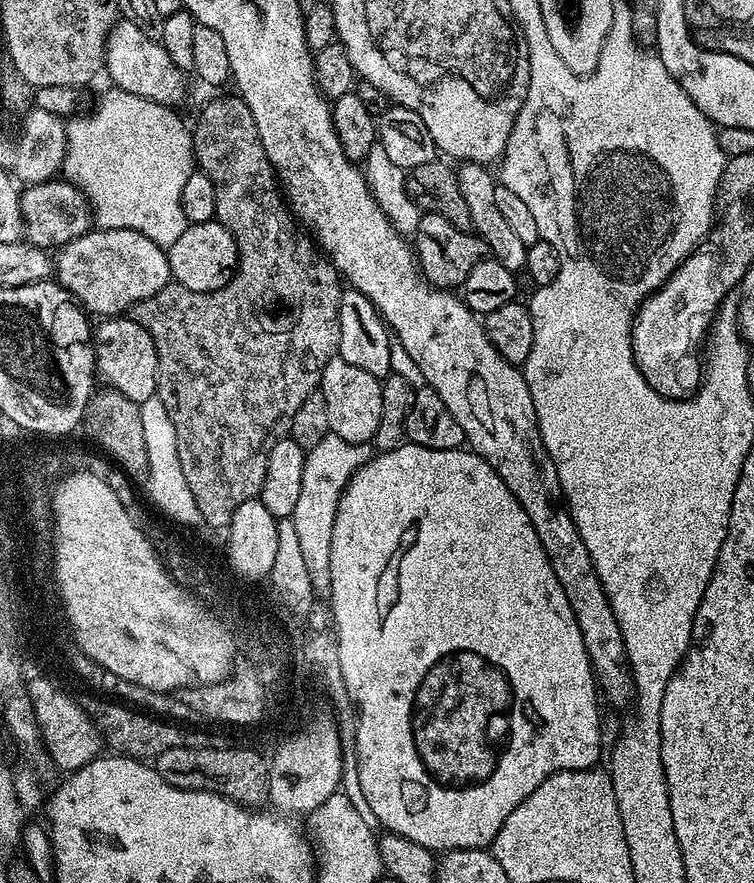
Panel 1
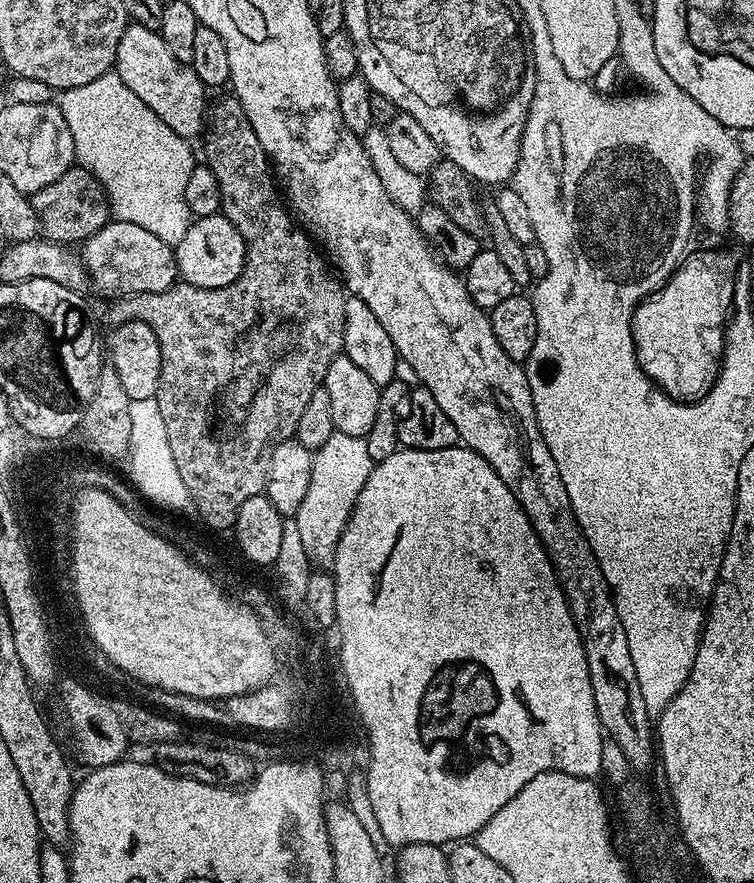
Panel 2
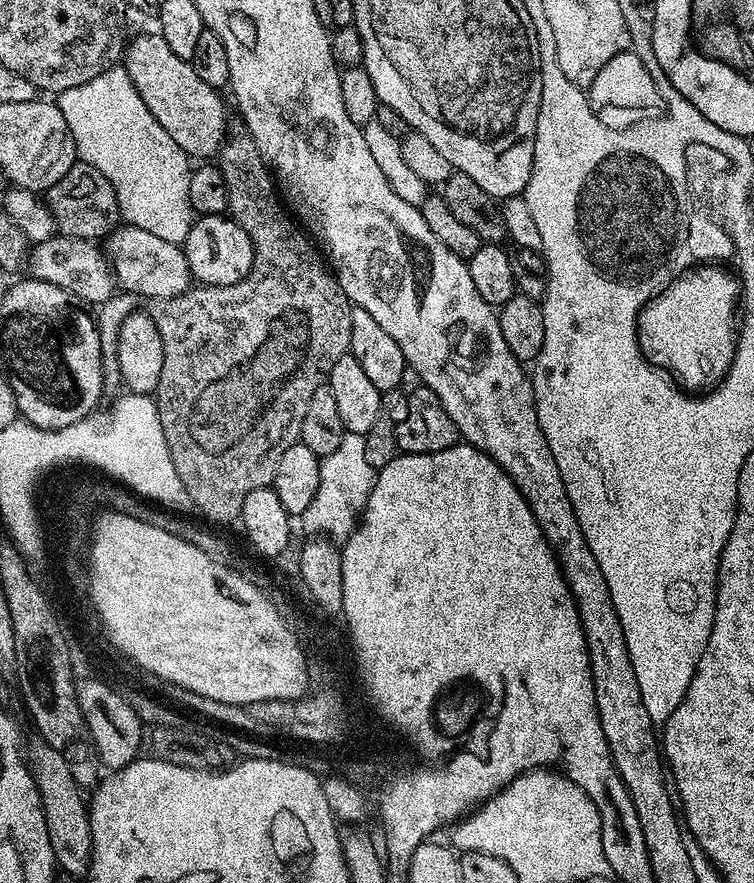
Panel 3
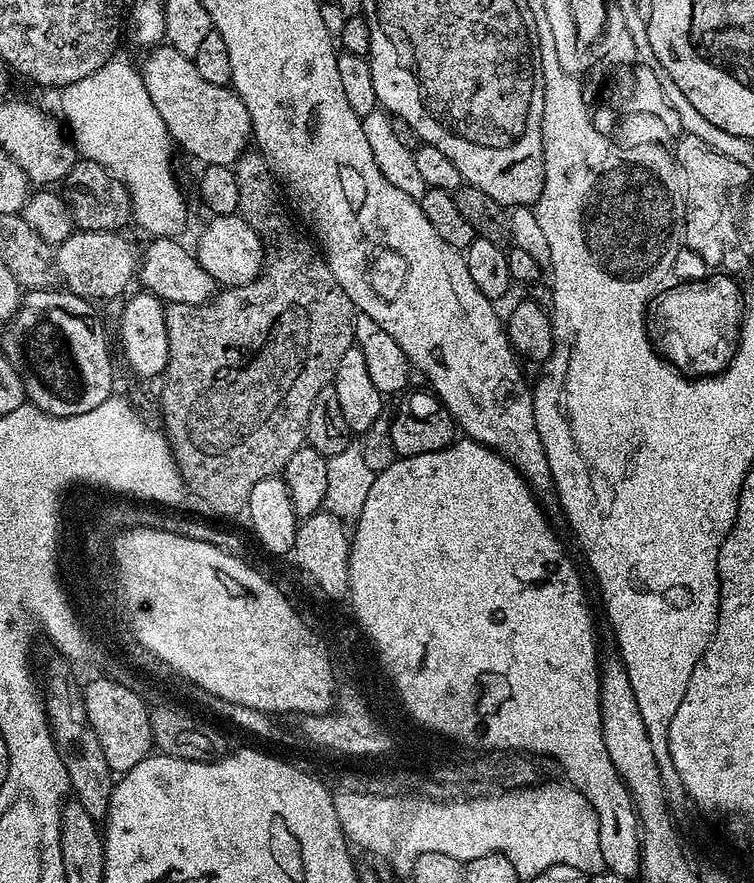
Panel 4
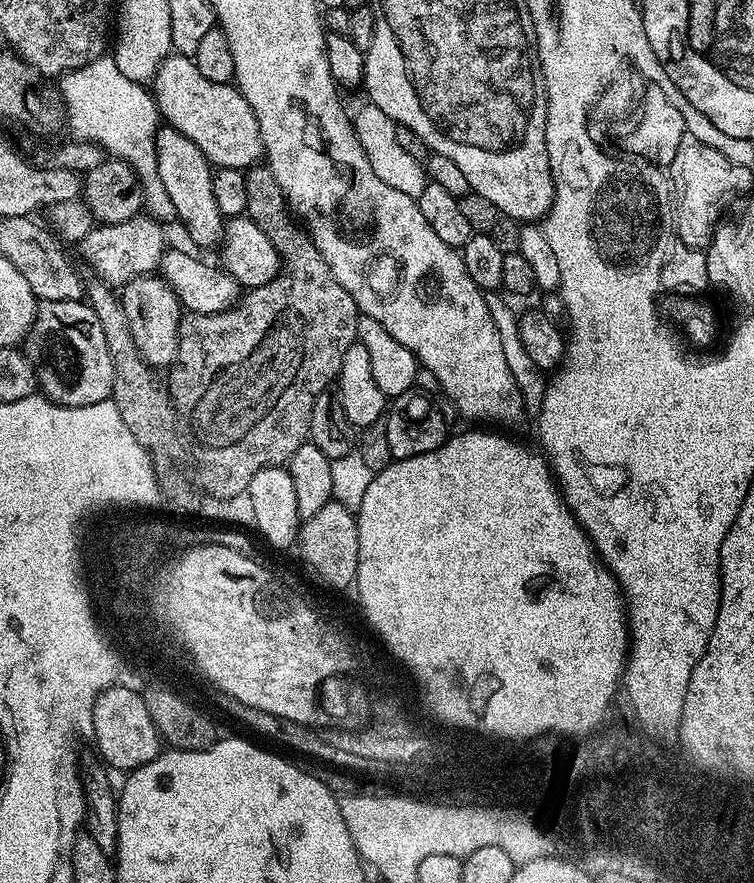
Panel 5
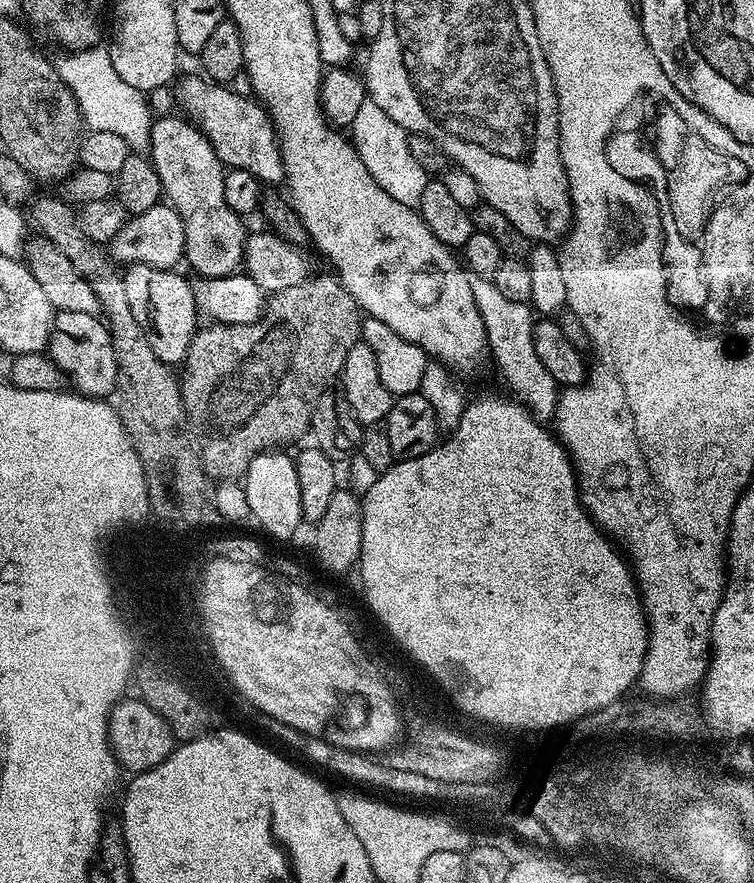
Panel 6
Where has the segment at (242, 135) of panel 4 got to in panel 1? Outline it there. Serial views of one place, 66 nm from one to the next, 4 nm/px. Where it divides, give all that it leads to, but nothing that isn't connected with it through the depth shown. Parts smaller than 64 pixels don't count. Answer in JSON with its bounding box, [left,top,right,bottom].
[104,18,185,106]

